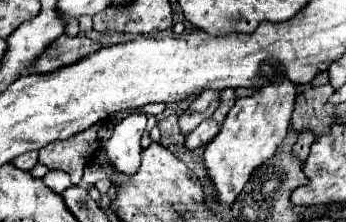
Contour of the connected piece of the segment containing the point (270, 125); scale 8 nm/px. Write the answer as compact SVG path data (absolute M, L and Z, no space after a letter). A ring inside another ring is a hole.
M279 74L279 80L271 80L271 84L263 84L247 98L237 98L219 134L209 142L205 152L207 172L217 190L219 204L231 204L239 196L247 180L251 178L253 170L275 154L277 146L287 134L295 96L297 96L297 84L291 84L291 80Z

